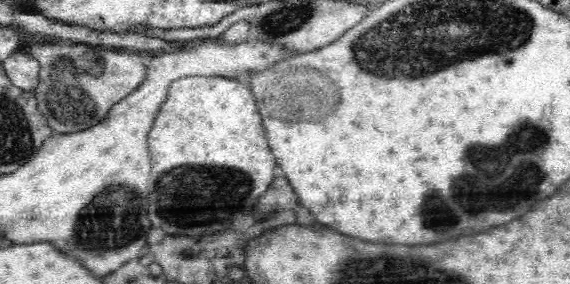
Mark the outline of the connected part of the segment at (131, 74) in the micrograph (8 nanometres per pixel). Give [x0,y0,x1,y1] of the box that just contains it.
[31,41,146,134]

